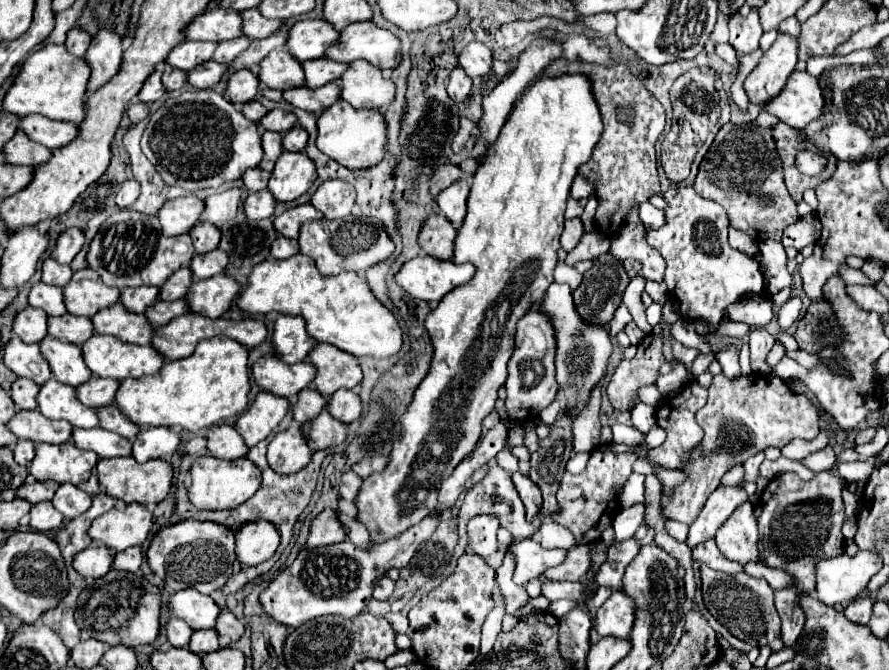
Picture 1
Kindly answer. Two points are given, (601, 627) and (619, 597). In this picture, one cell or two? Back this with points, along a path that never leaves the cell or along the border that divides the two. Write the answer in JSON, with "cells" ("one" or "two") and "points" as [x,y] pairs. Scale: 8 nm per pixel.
{"cells":"one","points":[[614,611]]}

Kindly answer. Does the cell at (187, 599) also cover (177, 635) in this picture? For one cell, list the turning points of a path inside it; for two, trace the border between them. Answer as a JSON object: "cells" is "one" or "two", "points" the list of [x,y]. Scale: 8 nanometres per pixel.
{"cells":"two","points":[[171,617],[176,617],[180,620],[183,620],[184,622],[187,622],[188,626],[190,626],[190,628],[193,628],[195,631]]}

